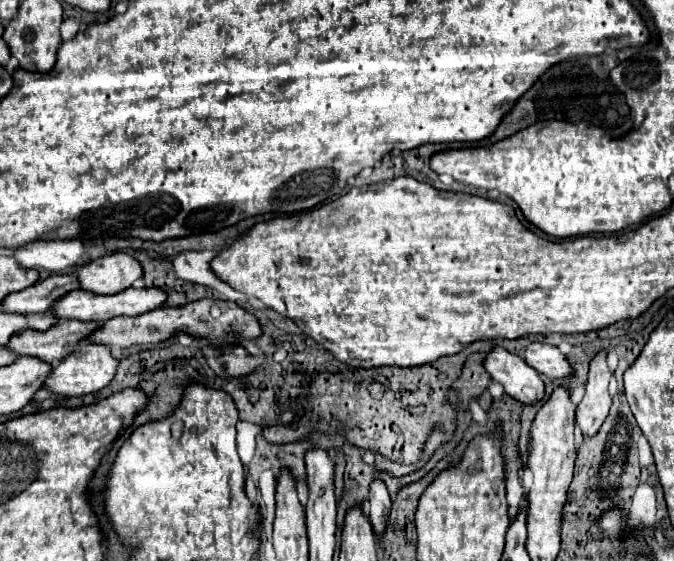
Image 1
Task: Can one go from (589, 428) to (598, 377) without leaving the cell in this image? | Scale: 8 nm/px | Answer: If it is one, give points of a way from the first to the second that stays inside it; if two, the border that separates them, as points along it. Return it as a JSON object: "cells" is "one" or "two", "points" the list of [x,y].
{"cells":"one","points":[[588,427]]}

